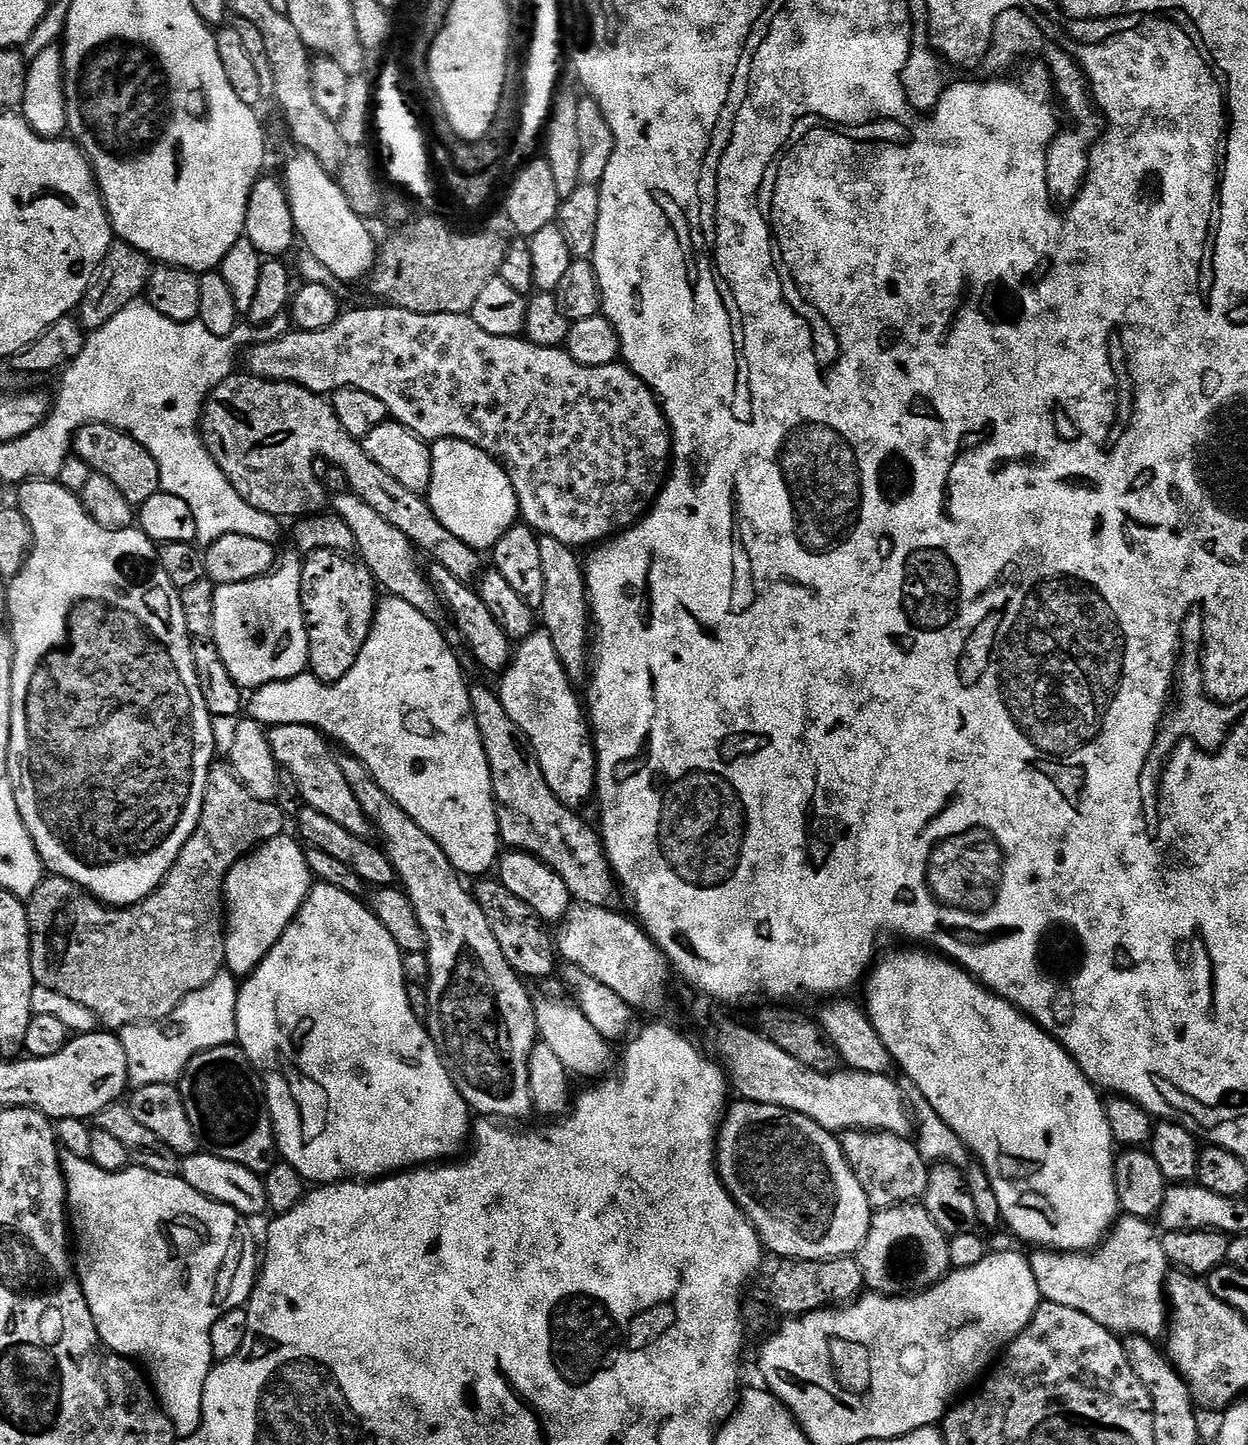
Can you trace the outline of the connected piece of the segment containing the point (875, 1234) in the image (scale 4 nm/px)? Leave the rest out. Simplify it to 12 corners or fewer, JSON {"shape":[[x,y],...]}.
{"shape":[[923,1203],[879,1209],[858,1253],[867,1291],[906,1296],[952,1268]]}

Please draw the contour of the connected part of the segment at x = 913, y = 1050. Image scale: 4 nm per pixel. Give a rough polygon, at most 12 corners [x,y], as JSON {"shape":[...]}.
{"shape":[[959,964],[867,977],[895,1067],[1001,1221],[1085,1254],[1118,1219],[1105,1101]]}

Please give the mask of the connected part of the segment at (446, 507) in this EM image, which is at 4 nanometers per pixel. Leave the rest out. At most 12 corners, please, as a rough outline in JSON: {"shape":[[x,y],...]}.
{"shape":[[465,440],[431,445],[438,522],[491,550],[518,522],[508,472]]}

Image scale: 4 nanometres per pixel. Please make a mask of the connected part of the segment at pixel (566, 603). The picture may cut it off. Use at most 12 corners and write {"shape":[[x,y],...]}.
{"shape":[[540,536],[538,616],[573,682],[590,654],[588,587],[566,542]]}

